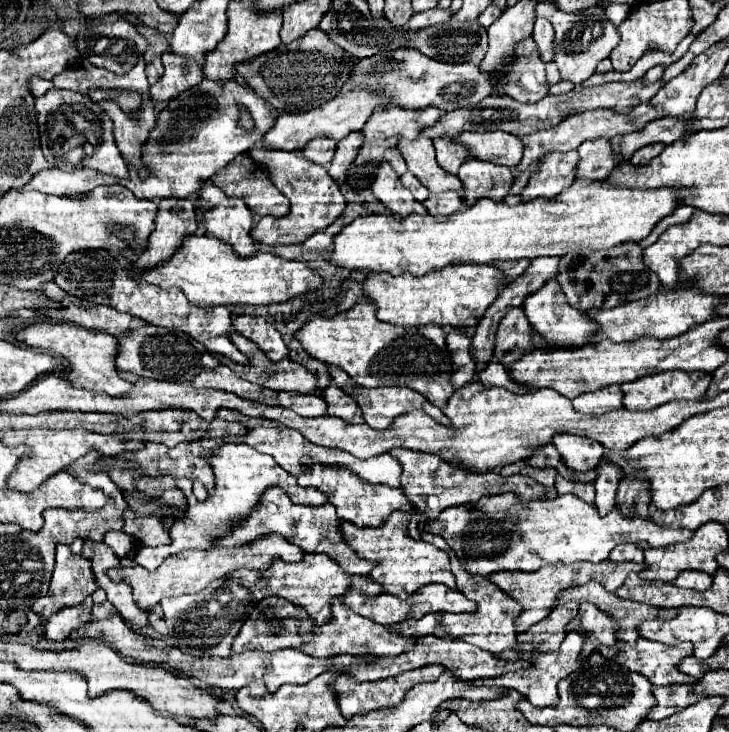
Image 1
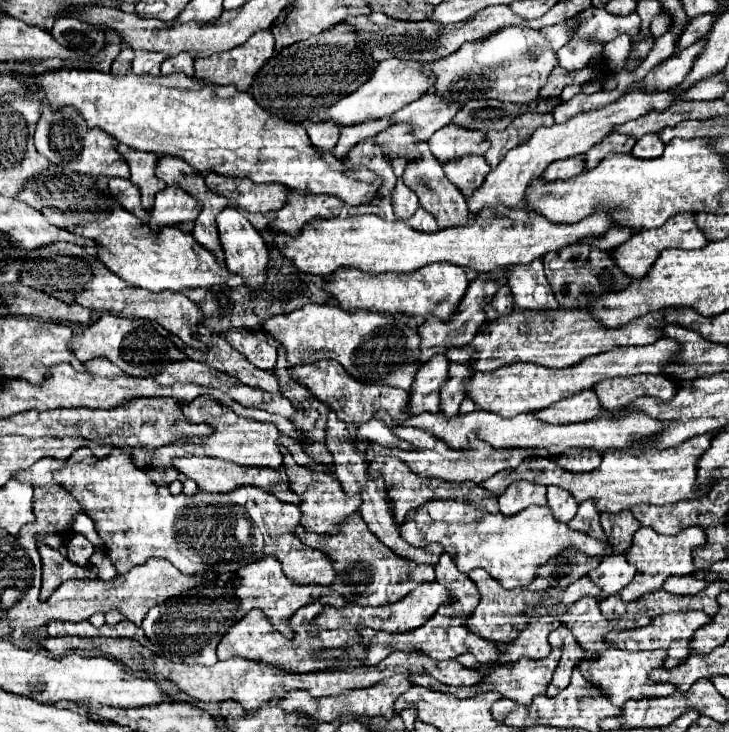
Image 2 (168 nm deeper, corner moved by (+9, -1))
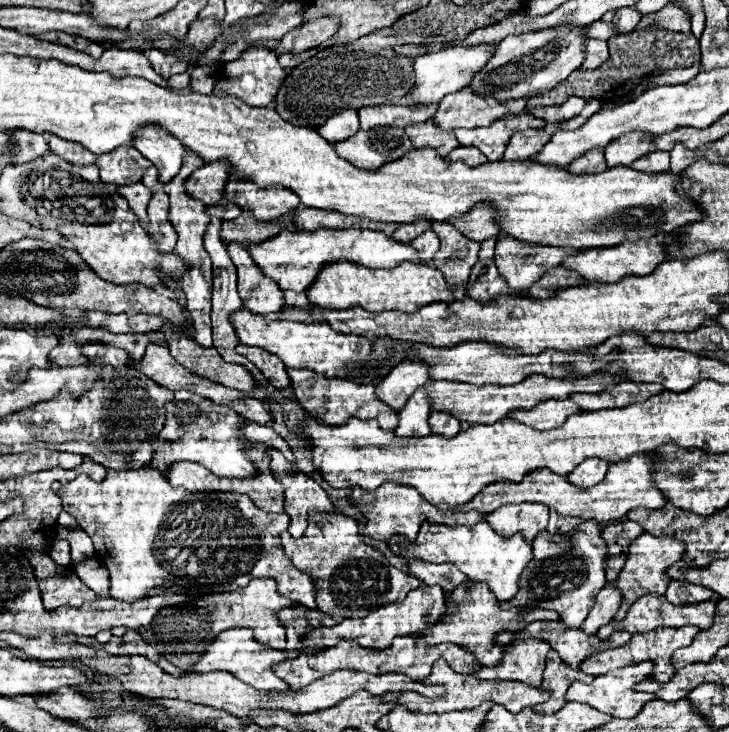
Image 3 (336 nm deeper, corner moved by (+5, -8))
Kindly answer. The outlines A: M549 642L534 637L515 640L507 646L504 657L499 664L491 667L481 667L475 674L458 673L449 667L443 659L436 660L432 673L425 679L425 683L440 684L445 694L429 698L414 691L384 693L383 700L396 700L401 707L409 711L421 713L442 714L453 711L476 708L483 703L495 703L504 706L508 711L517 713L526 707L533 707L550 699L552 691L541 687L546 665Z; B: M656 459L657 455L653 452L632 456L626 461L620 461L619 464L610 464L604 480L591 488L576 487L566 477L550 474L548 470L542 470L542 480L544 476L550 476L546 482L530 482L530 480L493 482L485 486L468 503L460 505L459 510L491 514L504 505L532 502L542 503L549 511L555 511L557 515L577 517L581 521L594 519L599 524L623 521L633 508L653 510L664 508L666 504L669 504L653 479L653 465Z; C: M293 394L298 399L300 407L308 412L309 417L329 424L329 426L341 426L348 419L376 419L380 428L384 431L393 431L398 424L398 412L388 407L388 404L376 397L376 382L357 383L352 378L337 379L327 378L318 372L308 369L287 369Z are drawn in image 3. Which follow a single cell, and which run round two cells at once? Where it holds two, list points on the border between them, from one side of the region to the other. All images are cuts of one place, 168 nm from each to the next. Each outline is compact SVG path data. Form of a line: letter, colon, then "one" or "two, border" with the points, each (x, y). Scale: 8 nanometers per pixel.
A: two, border (474, 674), (481, 679), (518, 679), (521, 682), (540, 687)
B: one
C: one

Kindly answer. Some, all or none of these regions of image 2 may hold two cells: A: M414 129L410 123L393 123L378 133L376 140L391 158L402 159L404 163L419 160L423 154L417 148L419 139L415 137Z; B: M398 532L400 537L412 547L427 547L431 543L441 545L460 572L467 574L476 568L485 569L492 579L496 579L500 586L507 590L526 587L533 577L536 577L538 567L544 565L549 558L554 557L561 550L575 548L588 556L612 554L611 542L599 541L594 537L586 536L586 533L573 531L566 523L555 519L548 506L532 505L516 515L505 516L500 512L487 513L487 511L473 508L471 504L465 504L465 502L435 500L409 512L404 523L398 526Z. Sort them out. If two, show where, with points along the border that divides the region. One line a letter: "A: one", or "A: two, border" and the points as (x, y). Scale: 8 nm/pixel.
A: one
B: one

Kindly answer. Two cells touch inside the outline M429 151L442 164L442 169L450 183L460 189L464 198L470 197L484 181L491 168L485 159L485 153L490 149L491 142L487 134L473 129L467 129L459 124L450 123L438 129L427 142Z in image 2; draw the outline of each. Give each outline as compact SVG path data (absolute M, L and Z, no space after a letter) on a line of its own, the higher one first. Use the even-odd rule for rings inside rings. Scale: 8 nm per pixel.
M450 123L438 129L427 142L429 151L442 165L461 156L461 154L483 154L491 147L487 134Z
M461 154L459 158L445 162L442 169L464 198L470 197L482 185L491 170L483 154Z

